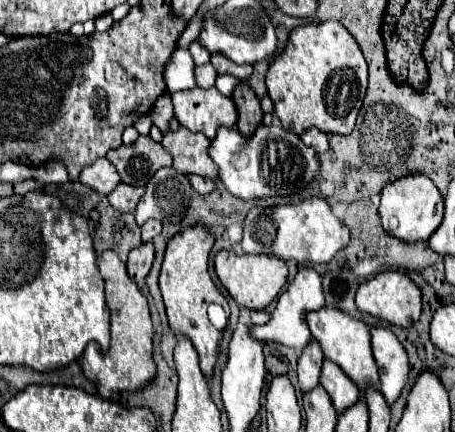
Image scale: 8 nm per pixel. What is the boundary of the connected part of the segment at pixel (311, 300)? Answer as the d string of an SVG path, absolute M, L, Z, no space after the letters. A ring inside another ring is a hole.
M299 269L293 283L279 295L277 306L271 314L271 319L263 327L251 327L253 337L267 339L267 341L279 341L279 343L291 347L301 355L305 345L311 343L311 333L306 321L306 315L311 311L318 311L325 305L325 297L322 287L322 278L313 269Z

